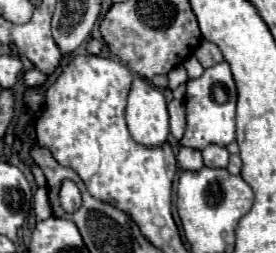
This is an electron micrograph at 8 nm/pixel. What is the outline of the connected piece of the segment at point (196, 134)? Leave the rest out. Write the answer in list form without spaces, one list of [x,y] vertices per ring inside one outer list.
[[[220,62],[212,68],[206,68],[204,74],[196,80],[186,82],[186,132],[180,140],[180,146],[206,148],[208,144],[228,146],[236,138],[236,86],[228,62]]]

